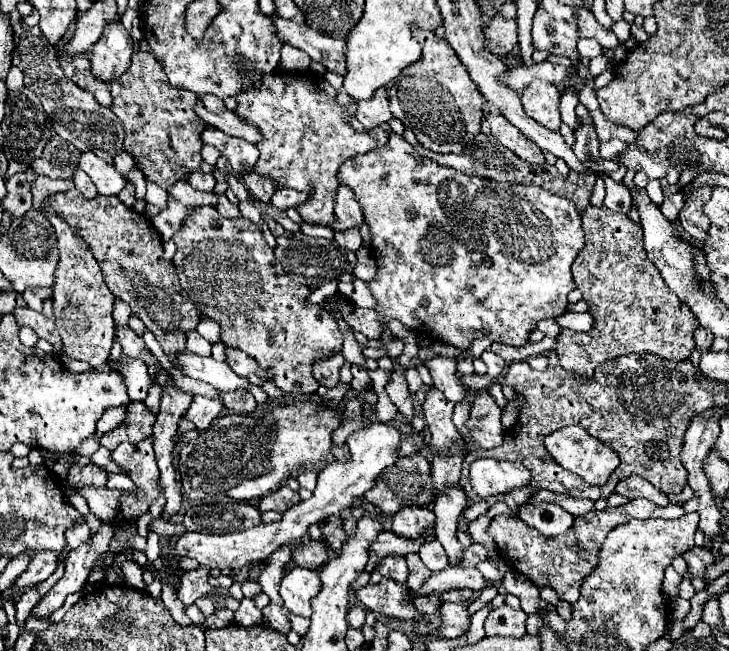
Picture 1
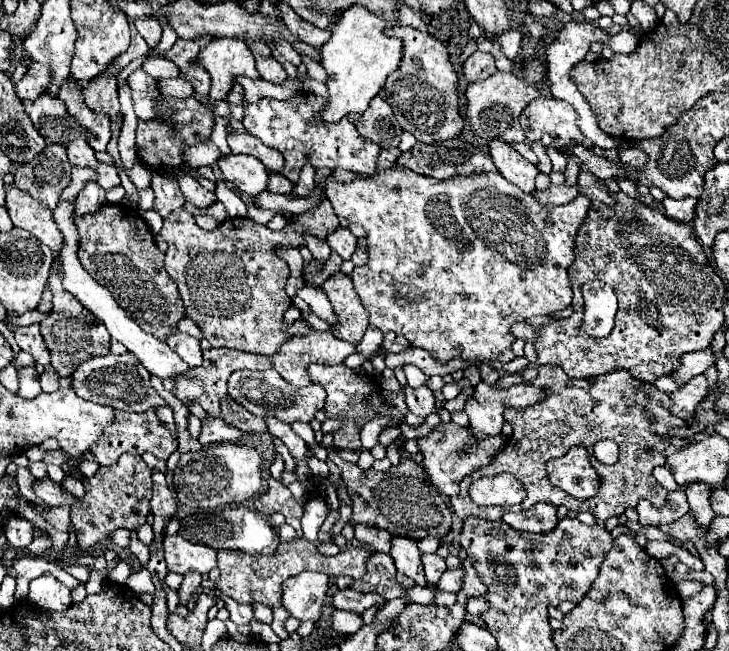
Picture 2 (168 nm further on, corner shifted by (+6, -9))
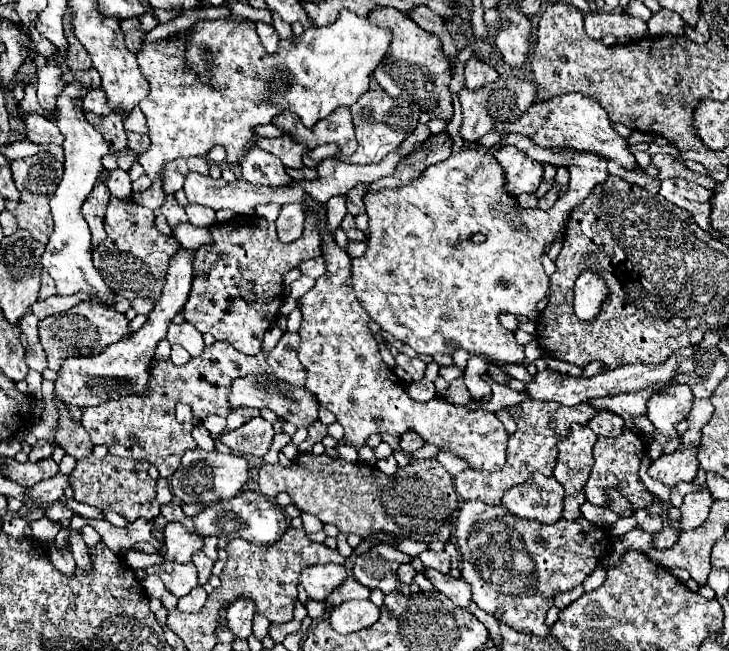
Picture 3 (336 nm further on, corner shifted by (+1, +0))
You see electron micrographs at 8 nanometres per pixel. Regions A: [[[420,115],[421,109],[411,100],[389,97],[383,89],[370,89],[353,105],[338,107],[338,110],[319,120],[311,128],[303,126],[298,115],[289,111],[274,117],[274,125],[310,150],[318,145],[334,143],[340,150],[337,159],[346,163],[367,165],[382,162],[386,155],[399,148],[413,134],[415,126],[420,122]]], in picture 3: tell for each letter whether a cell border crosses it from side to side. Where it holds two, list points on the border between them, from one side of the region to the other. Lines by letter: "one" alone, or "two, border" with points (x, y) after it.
A: two, border (349, 106), (348, 109), (357, 145), (352, 154), (348, 156), (340, 154)

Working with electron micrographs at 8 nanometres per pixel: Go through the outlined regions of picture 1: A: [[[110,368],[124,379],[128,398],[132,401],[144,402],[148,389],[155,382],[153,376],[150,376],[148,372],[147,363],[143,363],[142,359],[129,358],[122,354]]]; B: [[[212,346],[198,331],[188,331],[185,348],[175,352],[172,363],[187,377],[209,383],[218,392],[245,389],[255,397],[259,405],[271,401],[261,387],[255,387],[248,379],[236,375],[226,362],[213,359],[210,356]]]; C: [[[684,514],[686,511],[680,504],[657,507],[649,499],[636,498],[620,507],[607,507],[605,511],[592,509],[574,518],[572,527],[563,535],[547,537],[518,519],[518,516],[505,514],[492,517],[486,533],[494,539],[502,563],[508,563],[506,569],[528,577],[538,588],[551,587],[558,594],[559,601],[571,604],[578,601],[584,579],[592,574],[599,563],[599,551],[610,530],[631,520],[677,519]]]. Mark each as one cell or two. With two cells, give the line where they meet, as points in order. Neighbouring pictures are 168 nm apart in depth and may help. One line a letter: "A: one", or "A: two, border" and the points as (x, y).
A: one
B: two, border (185, 348), (201, 356), (209, 356)
C: one

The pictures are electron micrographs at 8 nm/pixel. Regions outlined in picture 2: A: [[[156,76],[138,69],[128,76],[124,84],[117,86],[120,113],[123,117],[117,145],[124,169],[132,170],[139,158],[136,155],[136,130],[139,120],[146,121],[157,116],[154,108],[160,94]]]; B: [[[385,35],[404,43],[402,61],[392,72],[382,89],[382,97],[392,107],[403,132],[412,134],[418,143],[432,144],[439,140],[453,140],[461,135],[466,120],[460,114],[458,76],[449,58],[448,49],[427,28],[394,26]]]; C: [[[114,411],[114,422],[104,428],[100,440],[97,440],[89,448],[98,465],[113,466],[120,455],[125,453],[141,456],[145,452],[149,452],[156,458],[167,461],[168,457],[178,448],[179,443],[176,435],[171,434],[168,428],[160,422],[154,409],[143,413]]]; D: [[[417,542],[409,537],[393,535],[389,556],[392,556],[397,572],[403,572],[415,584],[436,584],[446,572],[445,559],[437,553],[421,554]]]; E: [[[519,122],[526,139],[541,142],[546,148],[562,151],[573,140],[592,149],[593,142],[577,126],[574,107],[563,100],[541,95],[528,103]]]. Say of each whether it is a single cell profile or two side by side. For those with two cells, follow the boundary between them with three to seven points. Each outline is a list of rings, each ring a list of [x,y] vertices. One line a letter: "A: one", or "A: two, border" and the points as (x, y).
A: two, border (127, 80), (131, 91), (133, 112), (139, 119)
B: one
C: one
D: two, border (421, 554), (423, 576), (427, 582)
E: one

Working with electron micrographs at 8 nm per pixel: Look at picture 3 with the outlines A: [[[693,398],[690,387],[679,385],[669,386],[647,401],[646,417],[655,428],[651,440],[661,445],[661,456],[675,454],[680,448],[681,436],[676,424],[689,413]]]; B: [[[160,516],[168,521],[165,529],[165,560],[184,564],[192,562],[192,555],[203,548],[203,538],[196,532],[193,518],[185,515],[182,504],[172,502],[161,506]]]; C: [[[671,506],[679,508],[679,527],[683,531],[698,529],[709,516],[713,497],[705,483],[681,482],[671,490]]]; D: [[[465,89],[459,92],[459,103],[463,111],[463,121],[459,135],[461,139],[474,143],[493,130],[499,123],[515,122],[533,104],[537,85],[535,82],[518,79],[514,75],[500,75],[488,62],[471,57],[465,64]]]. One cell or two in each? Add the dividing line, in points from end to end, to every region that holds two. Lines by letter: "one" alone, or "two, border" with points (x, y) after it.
A: one
B: two, border (168, 522), (178, 521), (190, 532), (196, 533)
C: two, border (706, 488), (689, 493), (683, 499), (679, 508)
D: two, border (500, 76), (480, 89), (470, 90), (465, 88)

